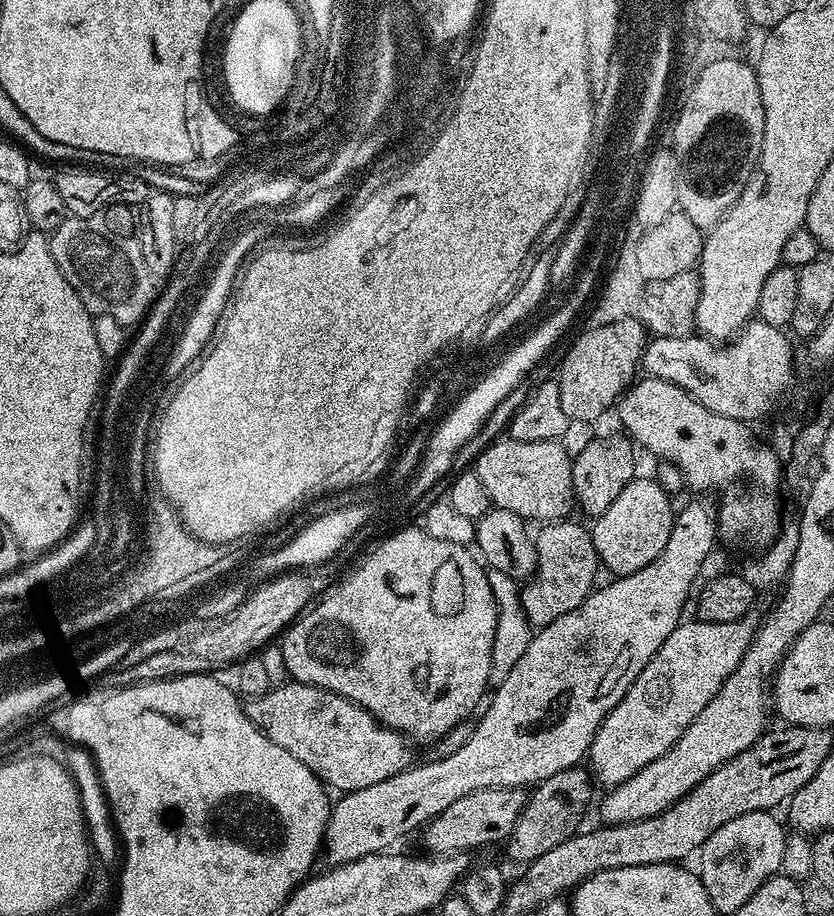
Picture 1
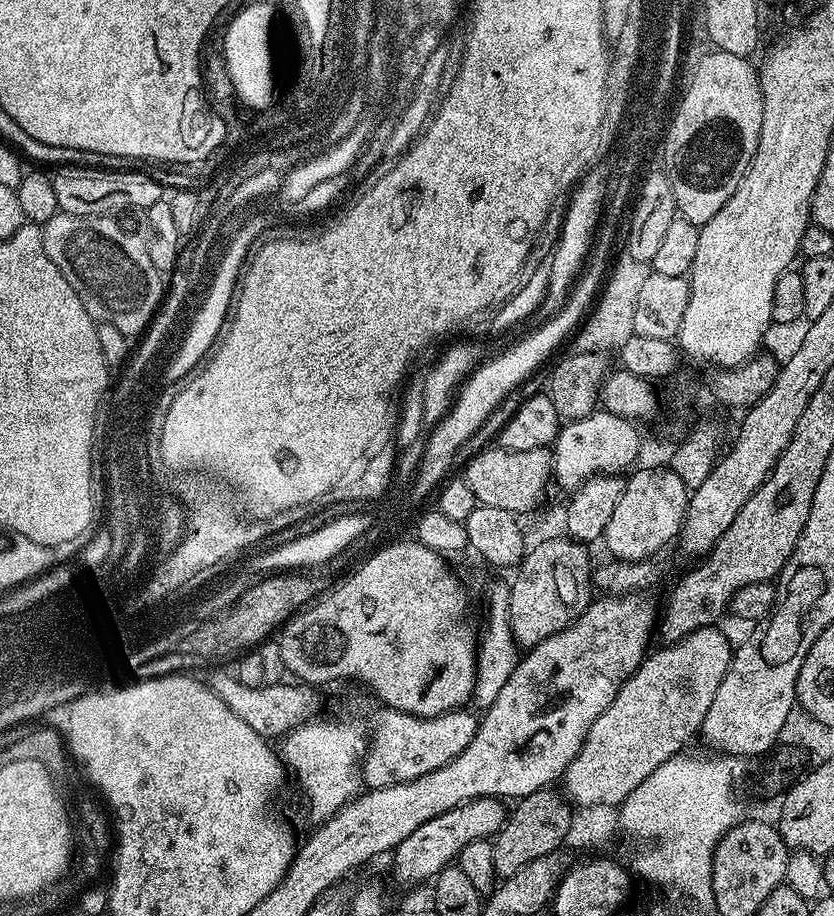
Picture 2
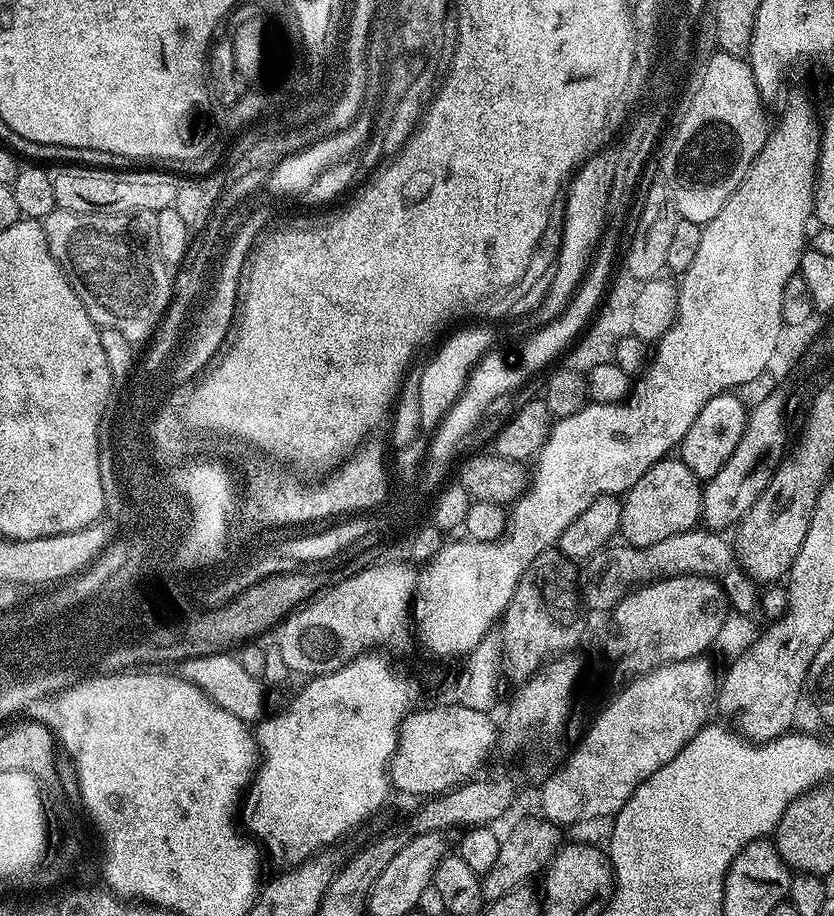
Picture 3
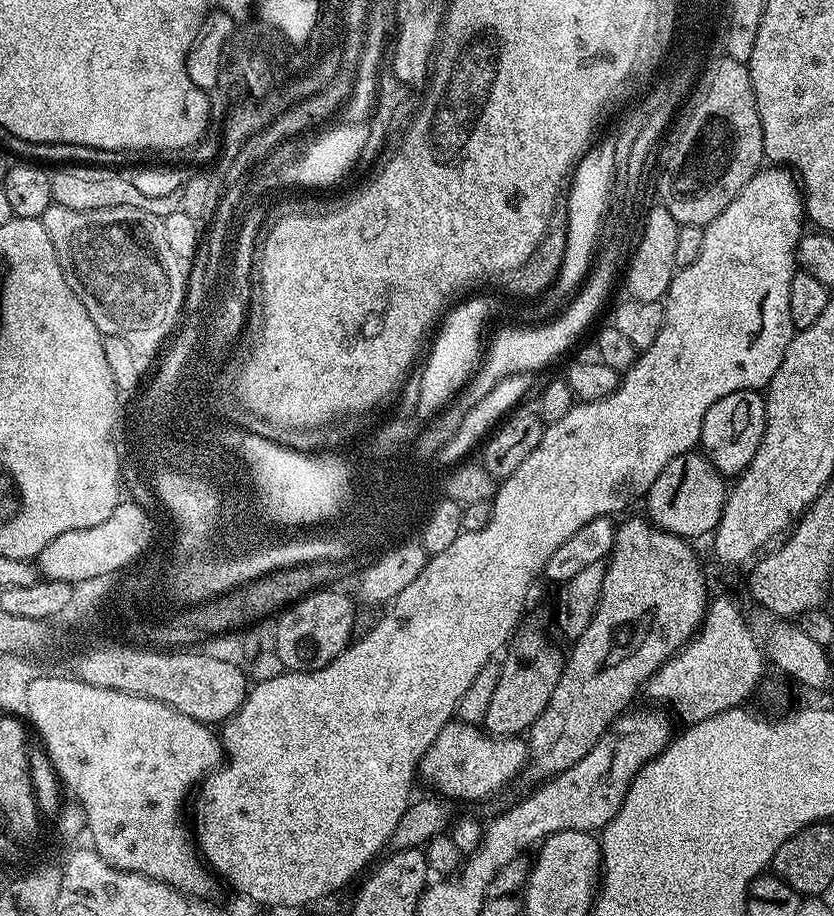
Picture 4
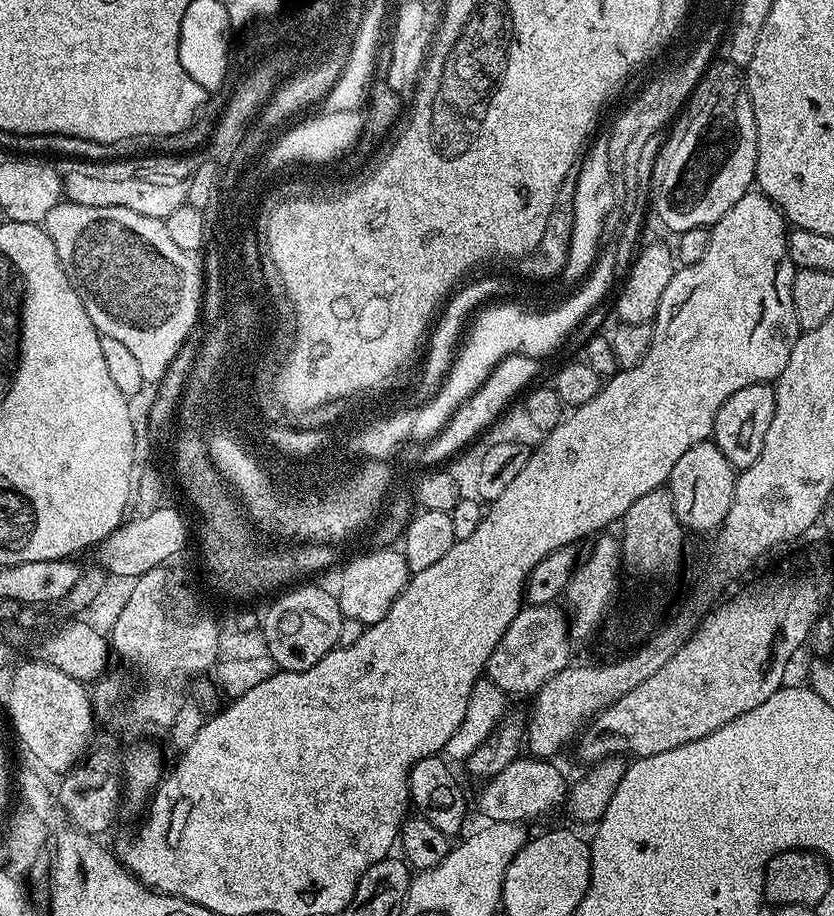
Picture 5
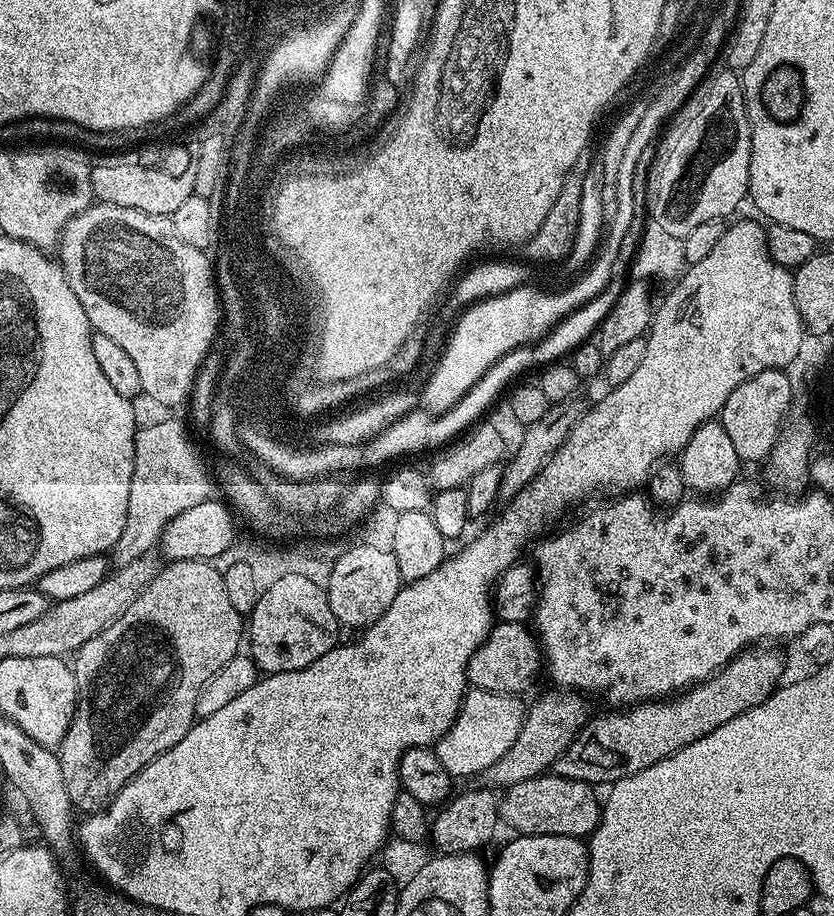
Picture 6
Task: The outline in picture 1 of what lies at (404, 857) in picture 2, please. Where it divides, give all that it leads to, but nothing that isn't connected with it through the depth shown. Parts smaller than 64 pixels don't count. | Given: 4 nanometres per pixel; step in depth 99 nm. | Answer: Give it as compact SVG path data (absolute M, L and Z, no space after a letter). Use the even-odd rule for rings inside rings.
M487 788L474 790L458 802L450 802L442 814L428 821L422 829L424 844L432 854L468 854L471 848L507 841L526 803L524 788Z

